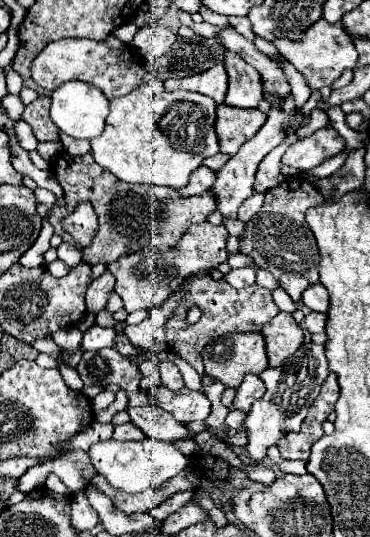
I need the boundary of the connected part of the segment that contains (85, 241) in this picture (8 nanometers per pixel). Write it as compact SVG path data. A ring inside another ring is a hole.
M80 202L70 216L62 218L62 226L82 247L90 246L98 230L98 220L92 204Z

